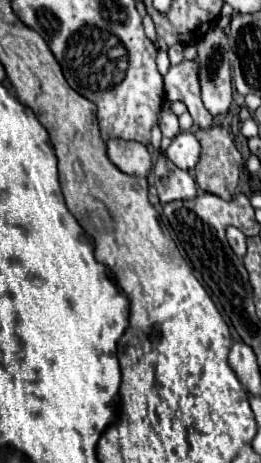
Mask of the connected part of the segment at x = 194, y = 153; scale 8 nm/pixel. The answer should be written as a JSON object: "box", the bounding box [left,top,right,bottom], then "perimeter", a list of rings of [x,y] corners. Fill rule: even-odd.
{"box":[165,132,201,170],"perimeter":[[[181,132],[173,138],[171,146],[165,150],[167,158],[183,170],[193,170],[199,162],[201,156],[201,146],[197,142],[197,138],[193,136],[193,132]]]}

